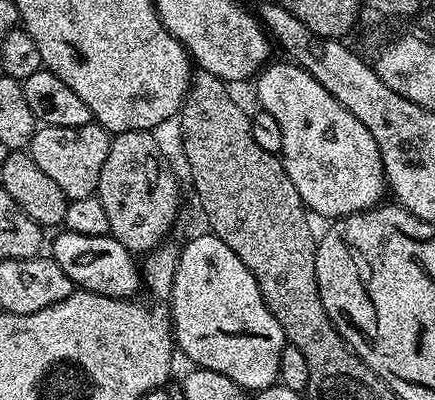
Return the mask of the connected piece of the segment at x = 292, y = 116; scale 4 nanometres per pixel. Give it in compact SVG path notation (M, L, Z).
M291 60L283 61L265 65L256 75L254 85L256 98L260 101L259 109L270 112L270 116L274 116L274 120L278 120L278 125L282 127L280 154L286 176L290 176L290 184L298 188L298 196L313 215L321 214L327 220L372 209L383 199L380 197L386 194L386 183L382 156L378 152L378 144L374 144L374 136L370 136L370 128L366 128L358 116L338 104L338 100L334 100L334 96L330 96L330 92L326 92L326 88L322 88L314 76L310 76L310 72Z

